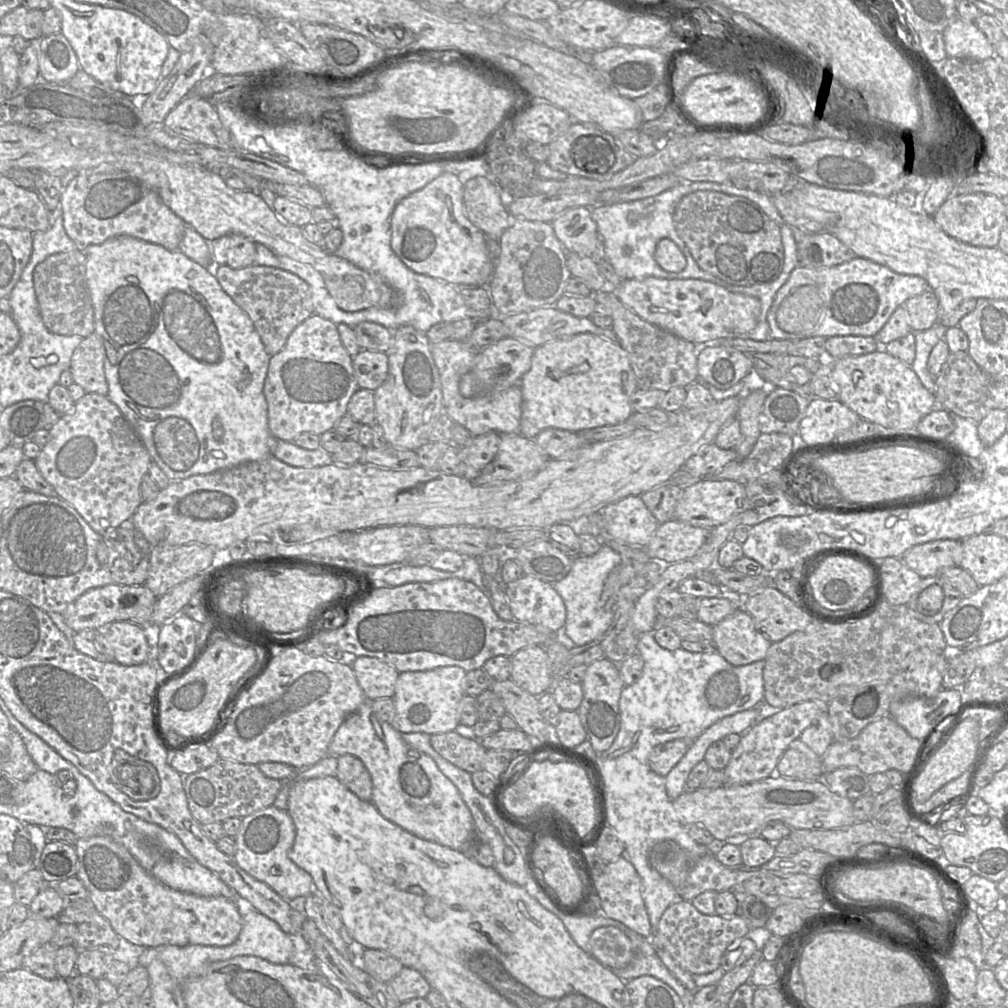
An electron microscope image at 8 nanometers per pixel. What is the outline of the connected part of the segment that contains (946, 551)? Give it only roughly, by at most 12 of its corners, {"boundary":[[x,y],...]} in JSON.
{"boundary":[[962,540],[913,546],[903,562],[922,578],[960,566]]}

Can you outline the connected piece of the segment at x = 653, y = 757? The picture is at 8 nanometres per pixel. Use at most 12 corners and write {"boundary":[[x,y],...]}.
{"boundary":[[676,739],[654,747],[651,770],[666,777],[692,742]]}

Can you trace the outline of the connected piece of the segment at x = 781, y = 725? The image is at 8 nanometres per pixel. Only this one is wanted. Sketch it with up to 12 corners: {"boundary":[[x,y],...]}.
{"boundary":[[815,700],[771,710],[741,735],[726,786],[775,774],[783,753],[823,712]]}

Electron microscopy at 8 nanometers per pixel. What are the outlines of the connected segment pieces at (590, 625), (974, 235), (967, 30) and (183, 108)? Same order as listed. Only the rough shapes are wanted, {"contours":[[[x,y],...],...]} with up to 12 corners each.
{"contours":[[[603,543],[573,558],[553,583],[566,607],[561,637],[583,646],[602,636],[612,610],[598,608],[622,556]],[[971,193],[947,198],[932,217],[963,243],[996,247],[1005,204]],[[972,22],[943,32],[948,57],[985,60],[994,46]],[[187,95],[163,124],[183,137],[234,148],[214,103]]]}

